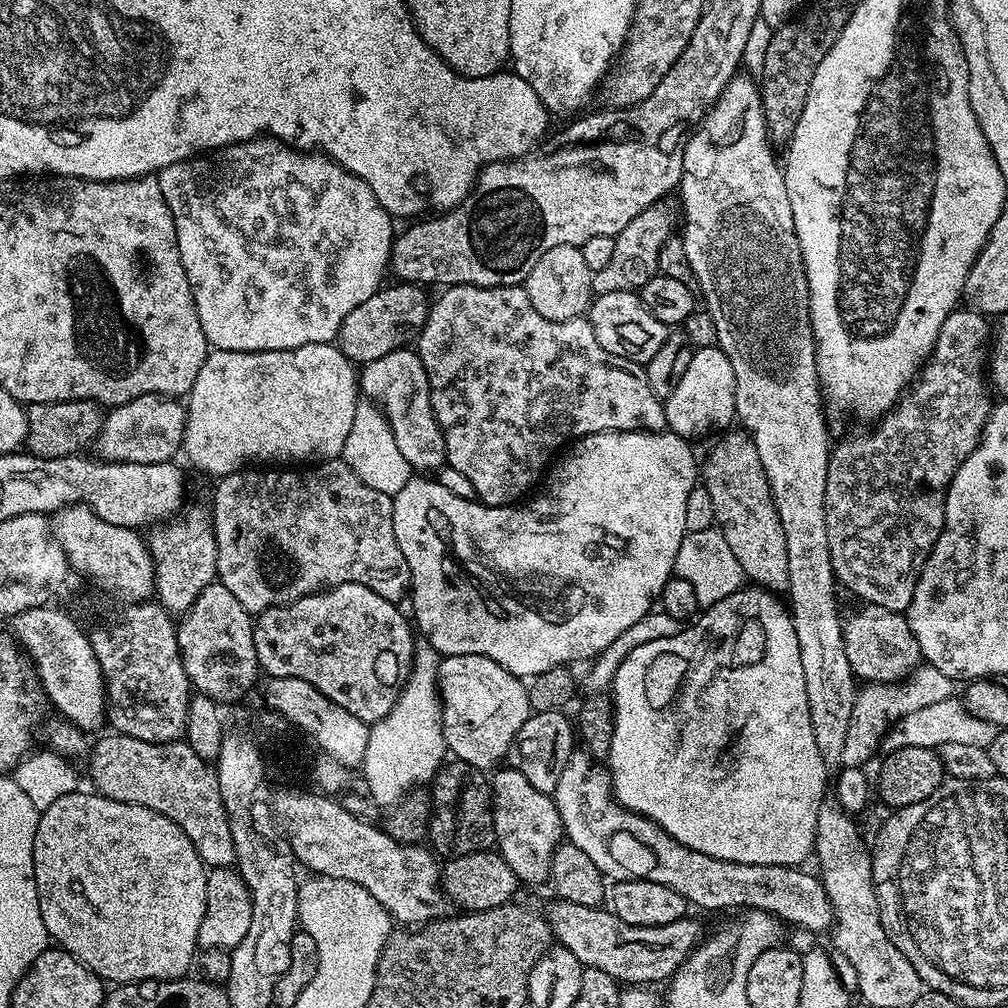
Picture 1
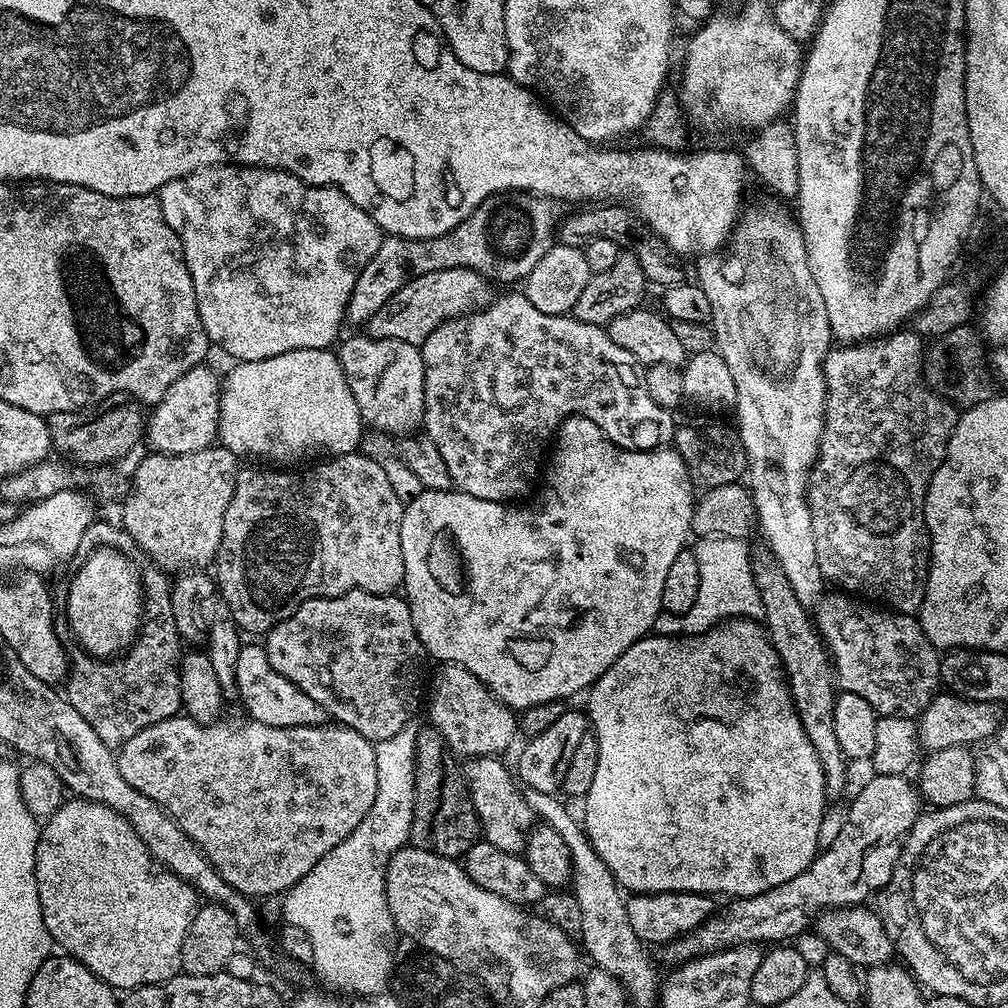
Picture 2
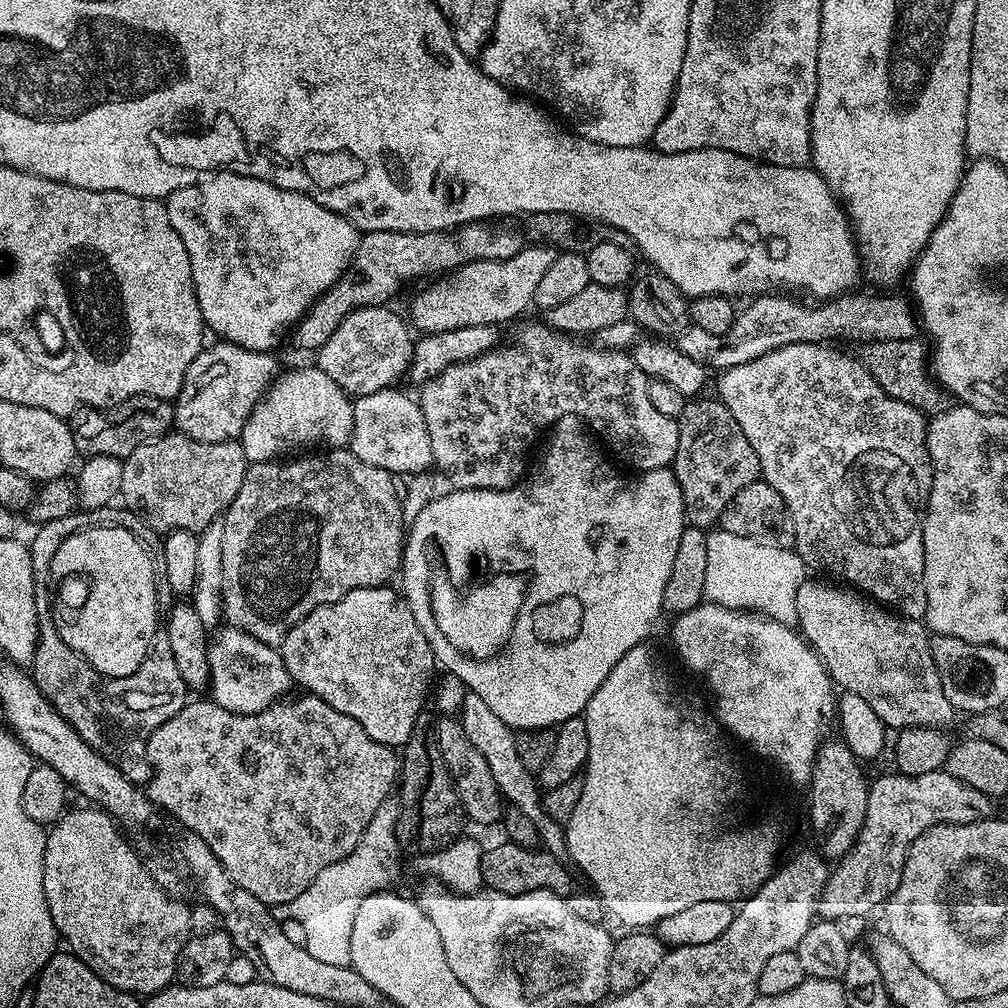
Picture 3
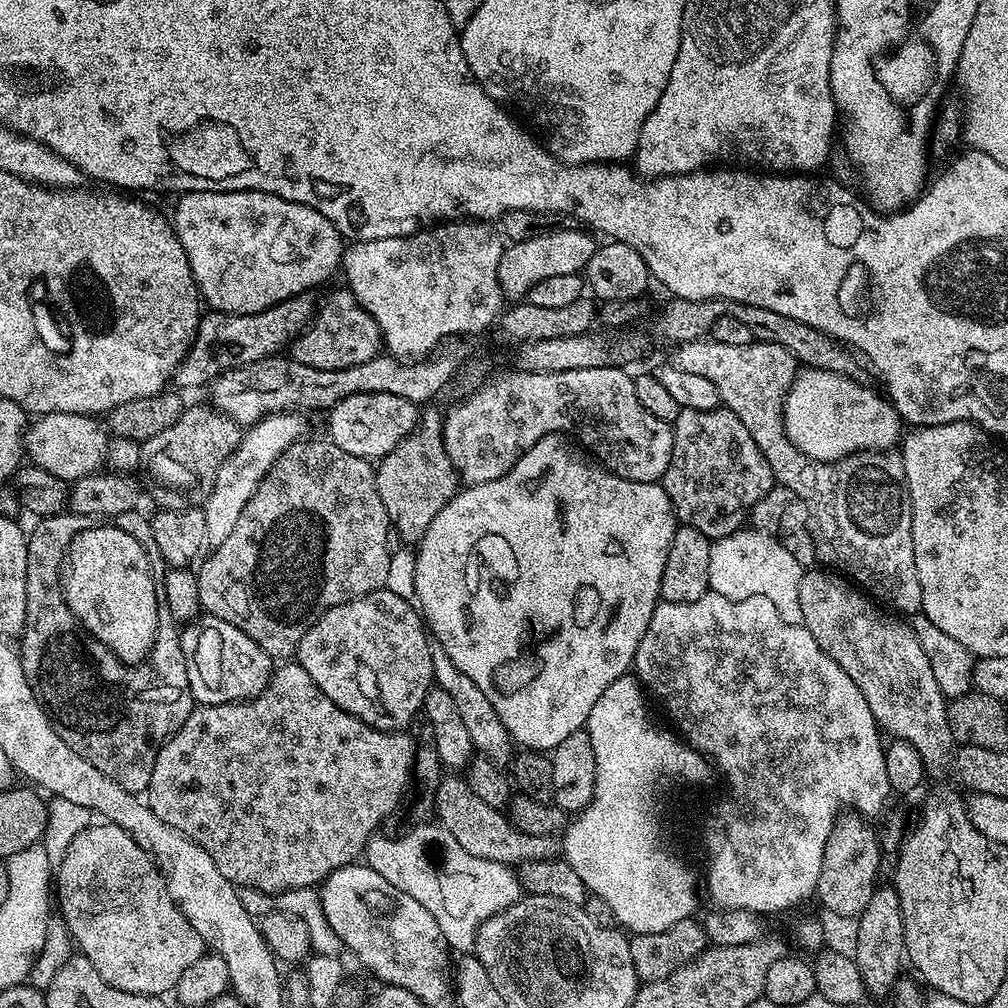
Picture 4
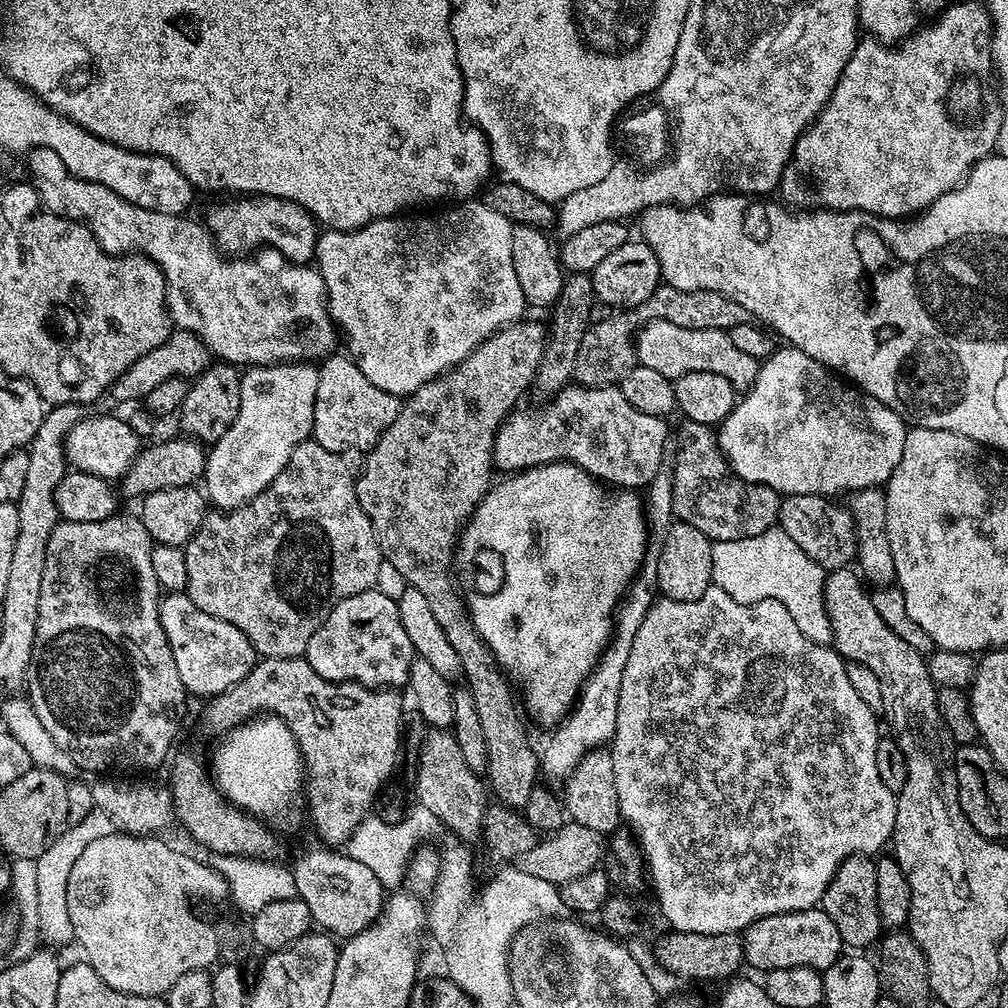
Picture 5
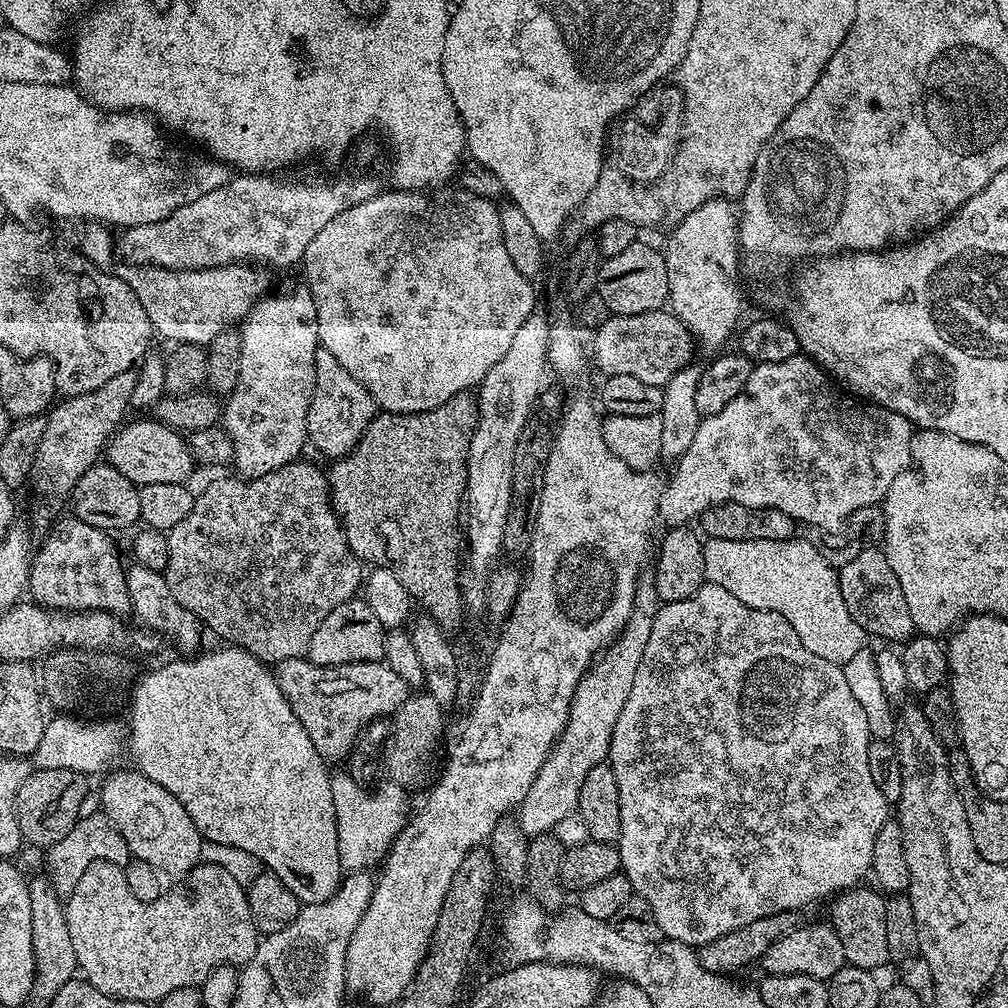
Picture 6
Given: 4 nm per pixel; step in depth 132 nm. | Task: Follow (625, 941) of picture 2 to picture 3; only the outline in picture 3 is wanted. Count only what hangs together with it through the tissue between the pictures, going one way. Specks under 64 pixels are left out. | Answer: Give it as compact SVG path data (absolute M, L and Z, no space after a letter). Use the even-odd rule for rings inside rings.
M473 692L465 695L458 711L458 719L462 730L466 730L466 738L480 751L482 758L486 758L486 763L490 766L490 774L494 774L494 782L498 786L500 795L511 807L522 810L522 814L526 814L526 818L534 822L543 851L549 852L551 856L567 857L565 825L546 814L541 785L533 772L526 770L525 764L522 763L514 729L506 726L506 722L502 722L502 718L498 718L498 714L494 714L494 710L490 710L490 706L486 706L486 702L482 702L482 698L478 698L478 694Z

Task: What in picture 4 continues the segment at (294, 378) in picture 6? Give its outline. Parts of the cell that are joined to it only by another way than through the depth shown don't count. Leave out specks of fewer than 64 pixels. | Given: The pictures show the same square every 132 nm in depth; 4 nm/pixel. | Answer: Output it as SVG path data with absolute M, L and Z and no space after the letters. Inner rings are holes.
M299 411L274 412L271 416L263 416L261 420L251 425L241 435L240 445L222 462L218 470L218 478L214 478L214 486L210 490L208 499L202 507L206 514L206 538L208 544L215 546L226 542L226 538L238 526L238 514L246 510L246 502L254 494L254 490L266 478L270 466L274 466L276 459L305 435L304 420Z

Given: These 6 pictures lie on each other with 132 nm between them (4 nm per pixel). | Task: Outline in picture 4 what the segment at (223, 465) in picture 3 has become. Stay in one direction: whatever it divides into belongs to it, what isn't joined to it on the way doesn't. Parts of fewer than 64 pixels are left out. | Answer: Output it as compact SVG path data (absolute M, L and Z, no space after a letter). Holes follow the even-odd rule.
M189 403L174 426L141 443L139 471L148 472L154 483L164 487L163 503L167 507L203 505L214 486L214 478L218 478L222 462L240 445L241 425L205 404Z

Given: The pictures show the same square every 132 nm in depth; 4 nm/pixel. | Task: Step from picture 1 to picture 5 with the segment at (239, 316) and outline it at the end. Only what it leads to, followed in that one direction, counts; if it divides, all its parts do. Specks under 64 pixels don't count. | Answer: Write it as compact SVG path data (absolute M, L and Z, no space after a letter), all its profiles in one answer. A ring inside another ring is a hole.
M273 196L240 198L237 204L220 204L206 219L216 247L232 258L255 253L267 246L281 252L293 265L304 266L315 257L318 224L302 206Z

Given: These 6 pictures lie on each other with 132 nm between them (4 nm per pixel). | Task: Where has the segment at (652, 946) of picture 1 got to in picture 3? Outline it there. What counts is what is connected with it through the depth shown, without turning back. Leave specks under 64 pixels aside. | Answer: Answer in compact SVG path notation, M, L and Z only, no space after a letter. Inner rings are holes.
M947 770L917 776L891 775L880 776L871 781L862 830L858 834L856 845L845 856L840 857L835 867L829 871L824 887L824 899L820 901L821 917L845 922L844 920L850 919L851 916L864 916L875 908L877 911L888 899L888 895L900 885L910 846L925 830L933 828L935 824L973 824L993 815L993 797L982 794L982 790L974 790L974 786L966 786L966 782L958 782L958 778L951 776Z

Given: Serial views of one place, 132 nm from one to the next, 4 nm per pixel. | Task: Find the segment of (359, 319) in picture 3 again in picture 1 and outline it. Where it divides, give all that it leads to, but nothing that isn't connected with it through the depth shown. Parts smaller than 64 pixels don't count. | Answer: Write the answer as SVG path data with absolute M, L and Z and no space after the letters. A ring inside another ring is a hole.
M405 346L394 350L390 354L382 354L382 358L378 358L374 362L363 365L358 372L358 388L361 393L364 392L365 397L374 398L385 418L388 419L390 430L394 434L394 443L398 446L398 451L402 453L402 458L406 458L406 462L413 470L422 471L428 474L433 470L439 470L446 464L446 442L444 441L444 431L438 426L436 415L432 409L430 402L430 382L426 370L420 361L419 351L413 350L411 347Z

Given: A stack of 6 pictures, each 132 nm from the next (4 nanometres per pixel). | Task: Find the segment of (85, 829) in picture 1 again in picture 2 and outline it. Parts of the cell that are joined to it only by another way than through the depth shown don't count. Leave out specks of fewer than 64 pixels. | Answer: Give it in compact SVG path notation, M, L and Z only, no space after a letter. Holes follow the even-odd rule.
M68 798L52 816L43 821L40 841L36 847L36 881L38 882L38 898L42 906L42 918L46 922L46 930L51 934L55 947L63 950L82 966L86 966L98 979L105 980L112 989L131 990L141 988L144 984L163 984L165 980L169 980L171 976L181 971L182 942L190 930L192 919L196 917L198 893L192 885L178 878L173 872L157 870L142 838L138 838L134 826L130 826L130 822L122 818L122 814L110 810L110 806L99 804L97 800Z

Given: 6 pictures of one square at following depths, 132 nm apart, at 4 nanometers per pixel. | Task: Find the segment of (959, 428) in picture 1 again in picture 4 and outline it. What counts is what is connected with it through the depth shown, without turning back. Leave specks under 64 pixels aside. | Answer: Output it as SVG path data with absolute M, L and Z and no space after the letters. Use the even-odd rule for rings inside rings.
M701 338L679 345L675 351L674 363L678 370L702 374L702 378L714 382L721 405L733 411L747 430L750 430L750 438L758 442L758 450L762 450L766 462L770 462L775 483L779 487L794 490L794 494L802 498L814 521L817 561L843 574L853 585L863 589L873 601L889 609L897 608L892 609L897 613L915 614L921 611L922 586L918 582L918 570L914 566L912 510L906 499L901 453L896 450L856 452L853 456L823 464L821 460L810 460L806 454L799 452L784 433L784 399L792 389L792 383L796 381L798 361L790 354L790 350L782 346L759 342L746 346L726 346L726 342Z

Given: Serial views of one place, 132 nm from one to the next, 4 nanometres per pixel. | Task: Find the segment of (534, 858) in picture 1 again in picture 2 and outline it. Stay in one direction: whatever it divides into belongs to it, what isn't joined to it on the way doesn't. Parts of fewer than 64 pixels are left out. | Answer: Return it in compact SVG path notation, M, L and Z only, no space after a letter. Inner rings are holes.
M495 755L473 756L463 761L462 773L480 819L483 839L498 846L498 850L520 854L528 842L528 833L534 827L534 813L526 802L521 785L514 779L513 771L500 760Z

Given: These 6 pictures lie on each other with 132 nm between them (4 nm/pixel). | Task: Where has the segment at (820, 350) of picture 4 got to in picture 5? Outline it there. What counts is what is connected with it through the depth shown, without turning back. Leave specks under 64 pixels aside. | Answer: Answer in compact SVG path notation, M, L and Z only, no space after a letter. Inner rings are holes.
M661 283L646 302L642 302L636 308L616 310L612 317L607 317L602 322L588 327L576 357L573 379L581 387L601 388L619 385L620 380L626 378L626 374L630 374L630 370L634 370L638 363L634 347L634 333L644 325L651 323L652 320L674 322L674 326L686 326L686 330L722 330L727 332L734 326L753 323L754 317L750 314L750 310L746 310L746 306L738 306L738 302L734 302L734 298L726 298L714 290L678 290L674 286Z

